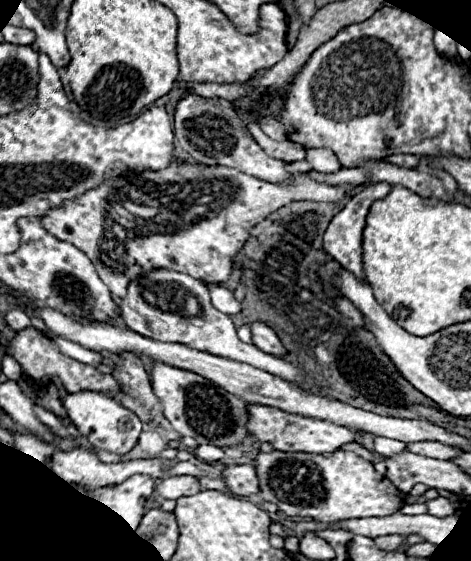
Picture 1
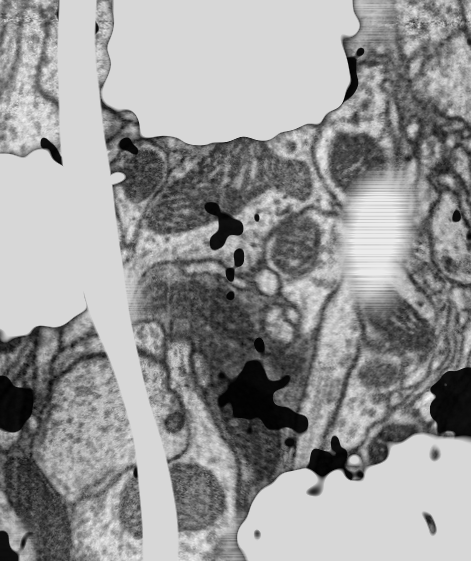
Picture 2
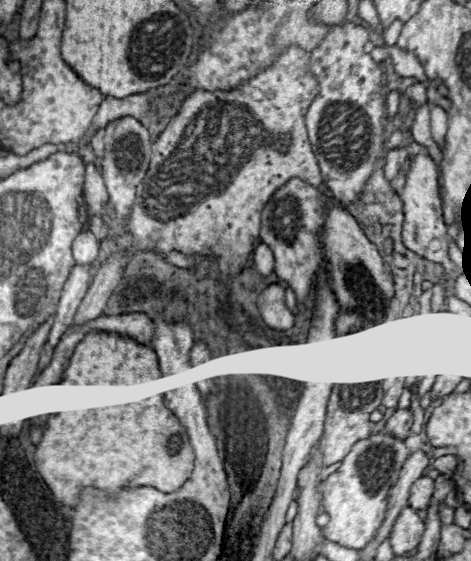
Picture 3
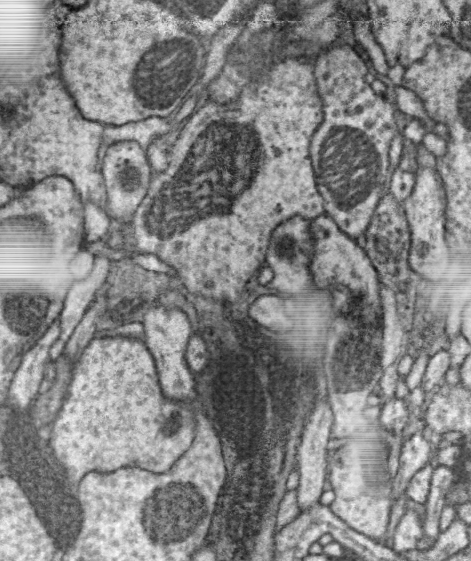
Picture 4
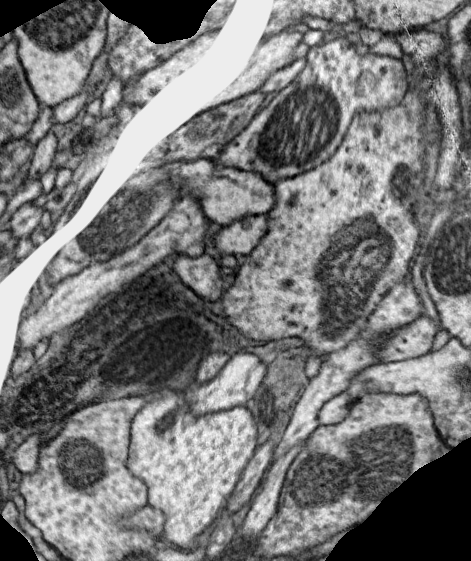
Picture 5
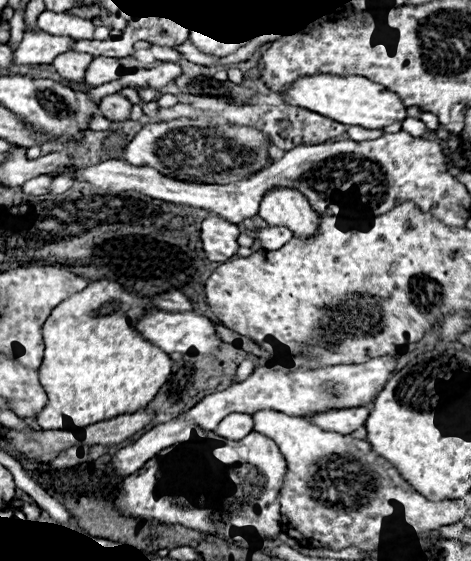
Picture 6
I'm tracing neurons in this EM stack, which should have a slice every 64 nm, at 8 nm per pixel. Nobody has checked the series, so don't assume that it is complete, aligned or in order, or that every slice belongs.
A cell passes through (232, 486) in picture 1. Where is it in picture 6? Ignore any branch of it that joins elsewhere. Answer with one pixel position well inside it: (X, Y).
(115, 107)

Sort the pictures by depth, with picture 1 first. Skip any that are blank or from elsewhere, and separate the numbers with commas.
1, 2, 3, 4, 5, 6

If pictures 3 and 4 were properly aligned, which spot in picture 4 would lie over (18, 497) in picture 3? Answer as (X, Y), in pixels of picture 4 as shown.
(31, 486)

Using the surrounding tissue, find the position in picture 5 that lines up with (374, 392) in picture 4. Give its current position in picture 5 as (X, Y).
(57, 220)

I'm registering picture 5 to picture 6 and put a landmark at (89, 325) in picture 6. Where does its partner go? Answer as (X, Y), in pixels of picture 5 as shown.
(167, 434)

